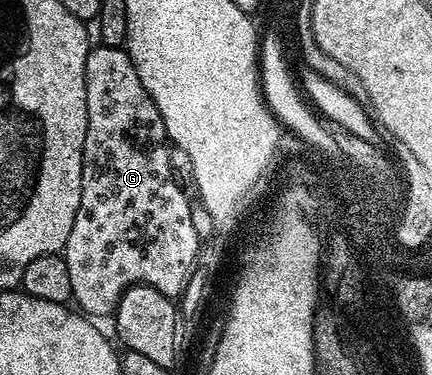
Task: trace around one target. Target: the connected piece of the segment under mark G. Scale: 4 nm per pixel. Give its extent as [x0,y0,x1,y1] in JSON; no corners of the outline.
[61,43,200,319]

